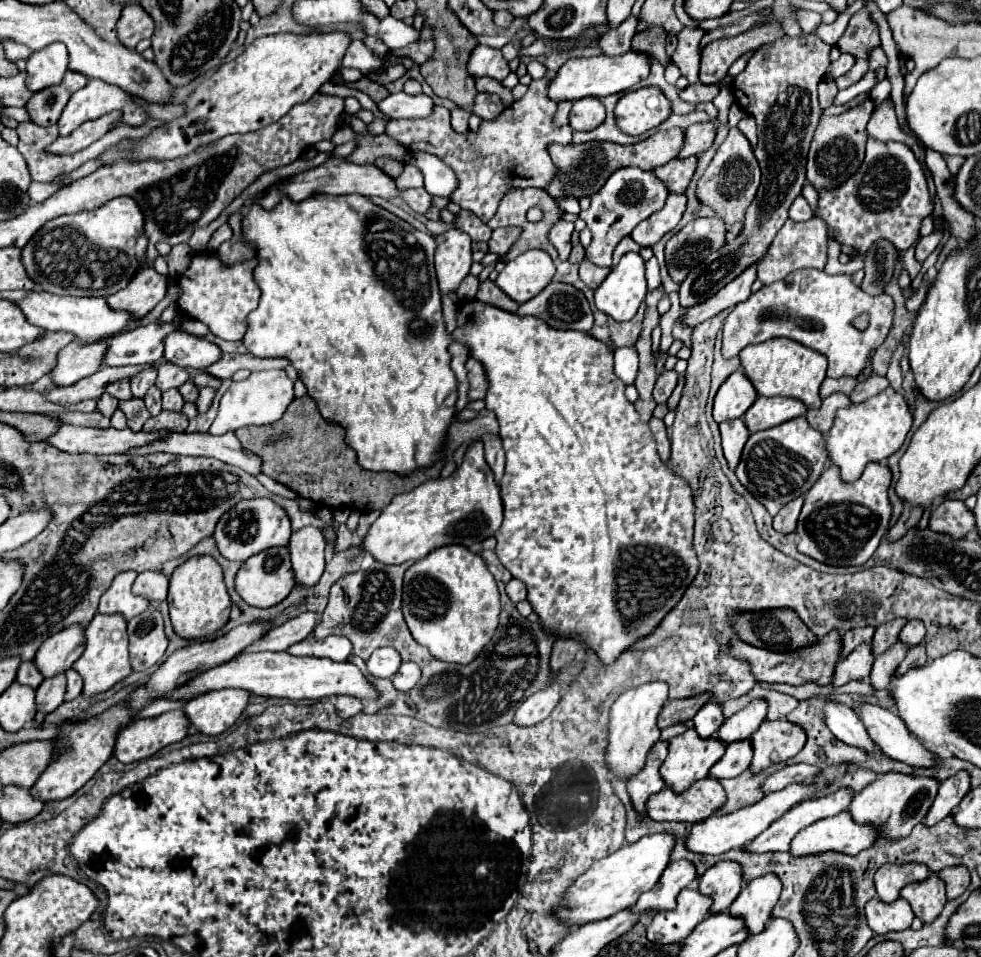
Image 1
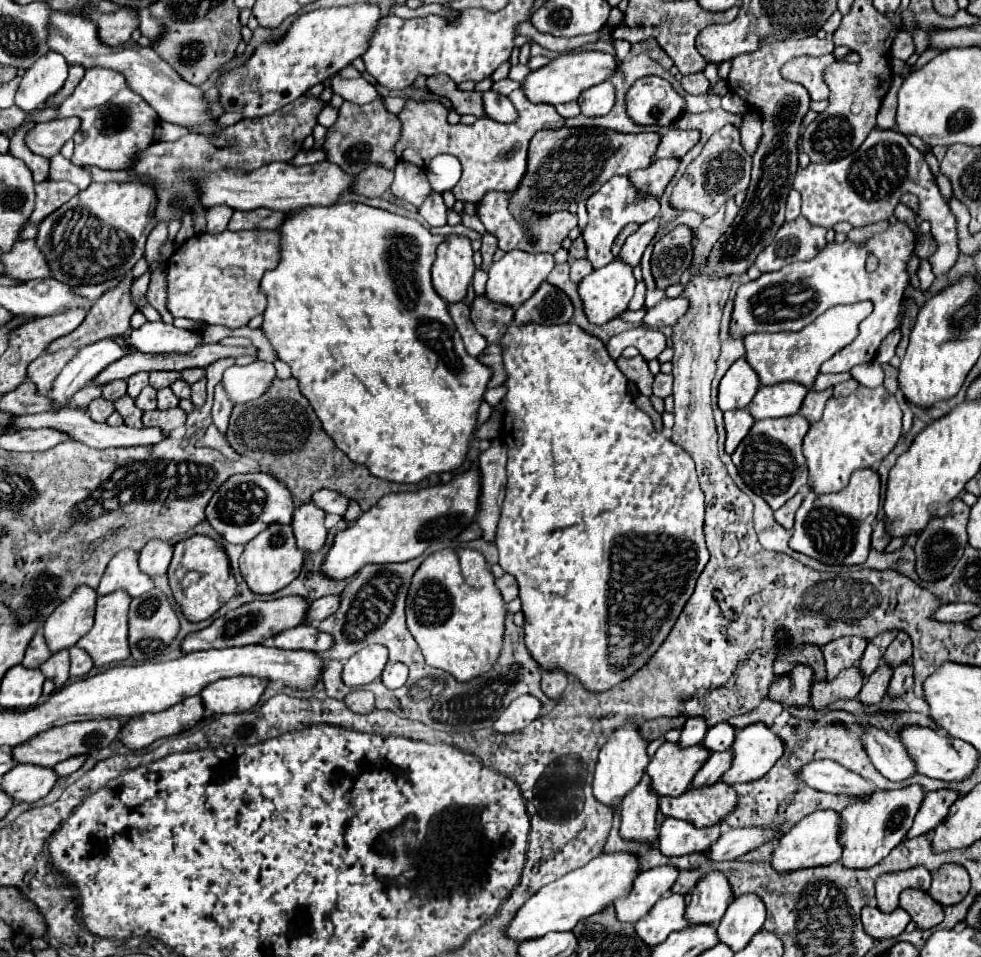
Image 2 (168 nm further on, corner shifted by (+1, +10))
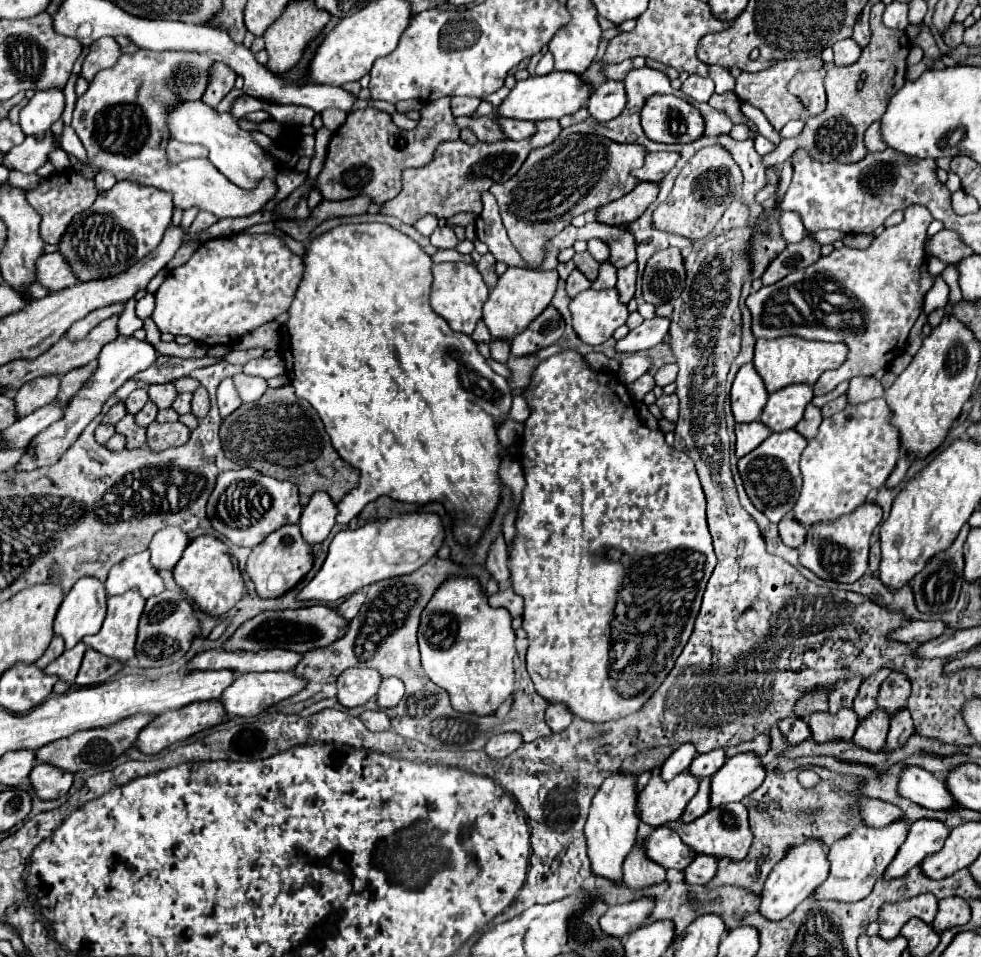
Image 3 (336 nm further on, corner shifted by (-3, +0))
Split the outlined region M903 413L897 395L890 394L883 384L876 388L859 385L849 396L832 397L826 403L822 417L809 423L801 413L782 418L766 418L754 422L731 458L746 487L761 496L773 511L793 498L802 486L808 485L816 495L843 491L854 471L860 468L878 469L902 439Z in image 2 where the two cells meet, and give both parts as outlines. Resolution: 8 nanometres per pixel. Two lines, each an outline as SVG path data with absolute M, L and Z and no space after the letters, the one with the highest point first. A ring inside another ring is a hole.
M883 384L876 388L859 385L849 396L832 397L822 417L810 423L803 439L803 455L807 458L808 487L816 495L843 491L854 471L878 469L902 439L903 413L897 395L890 394Z
M801 413L757 420L731 455L746 487L761 496L773 511L793 498L802 486L808 485L807 458L802 450L809 428L810 423Z

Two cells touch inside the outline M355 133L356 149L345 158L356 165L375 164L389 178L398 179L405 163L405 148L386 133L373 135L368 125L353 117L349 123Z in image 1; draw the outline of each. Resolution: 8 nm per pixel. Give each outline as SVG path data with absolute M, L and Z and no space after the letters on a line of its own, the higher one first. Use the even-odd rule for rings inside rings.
M357 117L352 118L349 128L355 133L356 149L345 158L348 162L367 165L374 164L379 158L388 157L393 161L405 163L405 148L396 139L386 133L373 135L368 125Z
M388 157L377 159L374 164L389 178L394 178L396 180L398 179L398 176L402 174L404 168L403 162L393 161L393 159Z

